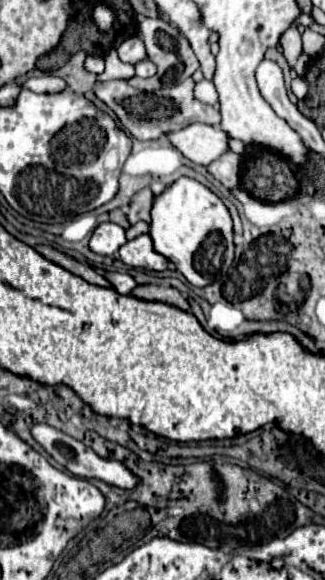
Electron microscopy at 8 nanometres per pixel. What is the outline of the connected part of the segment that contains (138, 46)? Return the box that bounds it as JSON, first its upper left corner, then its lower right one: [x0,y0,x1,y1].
[119,35,147,65]

